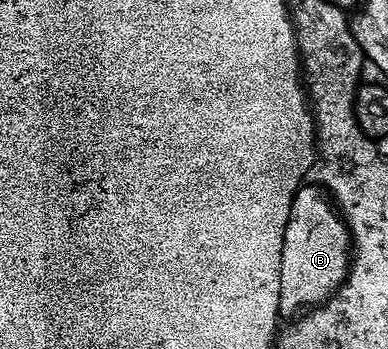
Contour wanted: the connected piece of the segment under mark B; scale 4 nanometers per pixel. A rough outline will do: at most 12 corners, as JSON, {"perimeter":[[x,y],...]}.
{"perimeter":[[303,184],[281,251],[279,312],[325,304],[352,260],[327,190]]}

